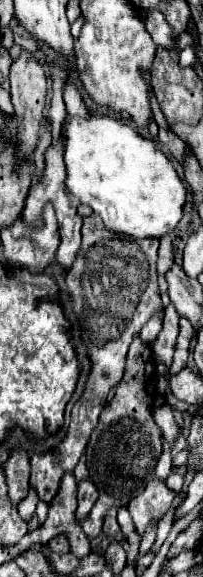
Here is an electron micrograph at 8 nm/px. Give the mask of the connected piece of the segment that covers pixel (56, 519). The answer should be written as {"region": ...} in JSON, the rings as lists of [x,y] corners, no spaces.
{"region":[[[65,473],[61,479],[59,493],[49,505],[49,515],[45,523],[41,523],[35,529],[35,535],[29,539],[29,543],[47,543],[59,533],[65,533],[65,529],[71,523],[73,511],[77,509],[77,481],[73,473]]]}

